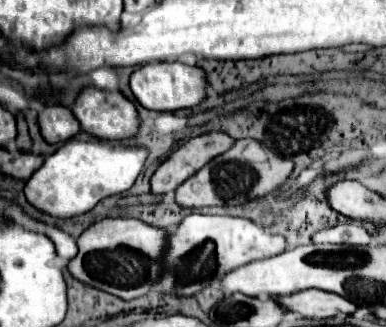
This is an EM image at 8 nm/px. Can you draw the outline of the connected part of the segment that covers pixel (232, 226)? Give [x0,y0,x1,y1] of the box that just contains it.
[157,215,287,295]

